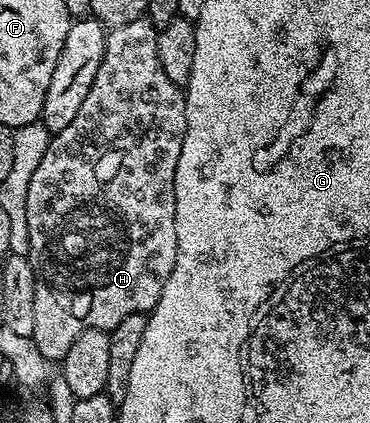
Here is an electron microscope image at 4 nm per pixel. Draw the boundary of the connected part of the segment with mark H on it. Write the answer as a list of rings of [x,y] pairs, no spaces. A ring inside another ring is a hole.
[[[146,16],[138,20],[130,20],[130,24],[111,27],[107,31],[108,39],[102,56],[102,64],[98,64],[98,76],[94,76],[94,84],[90,84],[90,92],[86,100],[82,100],[82,108],[74,115],[67,128],[51,135],[51,142],[46,148],[37,171],[30,179],[29,192],[26,197],[26,221],[29,228],[29,252],[27,259],[34,268],[34,332],[31,340],[49,360],[63,360],[70,344],[82,336],[87,330],[107,330],[111,332],[115,326],[122,324],[126,316],[148,314],[158,304],[162,296],[162,288],[166,288],[166,280],[176,263],[178,236],[176,235],[176,201],[174,200],[174,172],[178,168],[178,156],[182,156],[182,140],[186,136],[188,123],[188,105],[184,99],[185,91],[162,72],[162,60],[158,60],[158,31]]]

